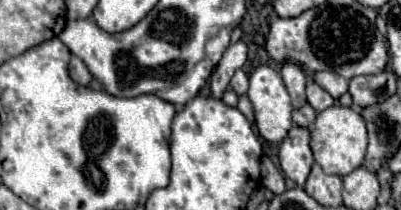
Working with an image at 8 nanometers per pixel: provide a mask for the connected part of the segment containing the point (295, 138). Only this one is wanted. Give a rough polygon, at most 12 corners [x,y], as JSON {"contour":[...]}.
{"contour":[[292,127],[278,145],[280,167],[304,187],[314,163],[310,131]]}

